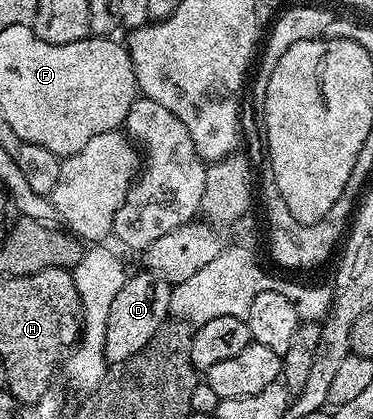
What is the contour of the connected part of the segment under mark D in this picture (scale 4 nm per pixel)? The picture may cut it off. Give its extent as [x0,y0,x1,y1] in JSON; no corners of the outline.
[105,269,173,365]

